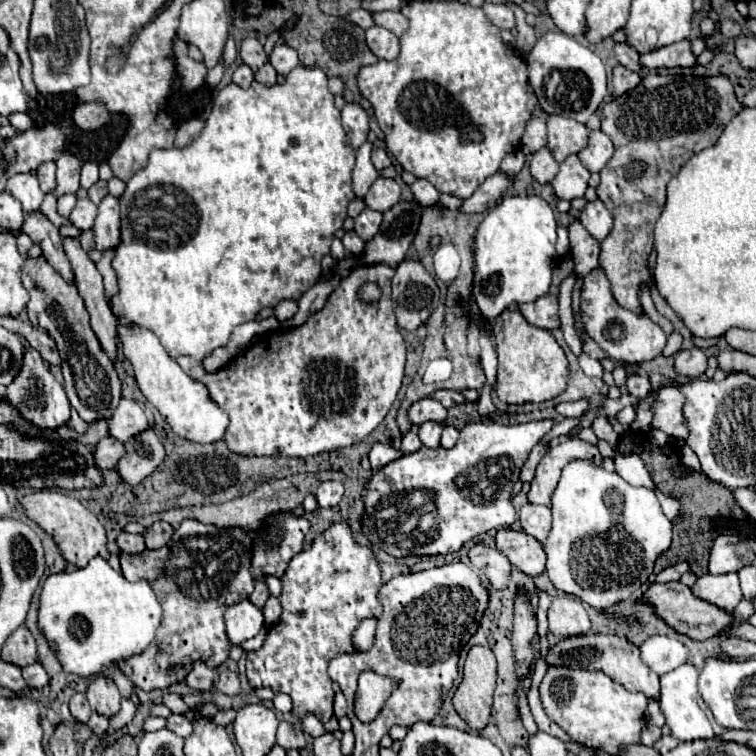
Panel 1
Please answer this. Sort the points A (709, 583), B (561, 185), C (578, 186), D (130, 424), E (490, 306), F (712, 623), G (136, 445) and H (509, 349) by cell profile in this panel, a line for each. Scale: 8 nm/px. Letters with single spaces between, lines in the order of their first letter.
A
B C
D
E
F
G
H

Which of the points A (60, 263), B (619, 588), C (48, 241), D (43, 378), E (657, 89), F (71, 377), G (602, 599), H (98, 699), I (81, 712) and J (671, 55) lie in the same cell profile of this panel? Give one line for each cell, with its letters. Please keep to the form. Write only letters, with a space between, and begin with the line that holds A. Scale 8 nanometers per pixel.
A C
B G
D
E
F
H
I
J

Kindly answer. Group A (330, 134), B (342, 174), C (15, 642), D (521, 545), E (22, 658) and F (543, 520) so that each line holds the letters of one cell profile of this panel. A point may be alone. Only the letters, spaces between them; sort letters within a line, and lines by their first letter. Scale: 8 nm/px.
A B
C E
D
F

